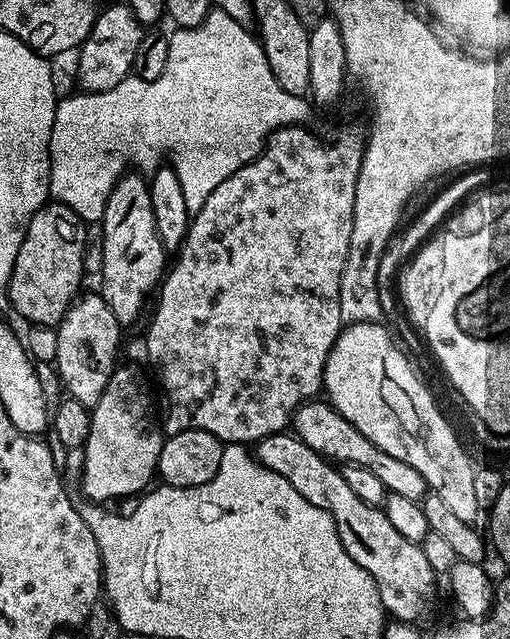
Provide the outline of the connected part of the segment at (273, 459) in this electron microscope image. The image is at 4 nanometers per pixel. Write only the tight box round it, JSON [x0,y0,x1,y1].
[254,432,435,623]

